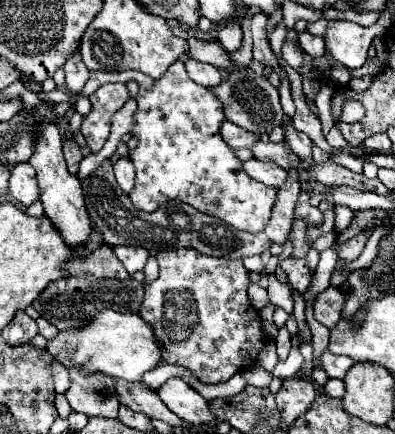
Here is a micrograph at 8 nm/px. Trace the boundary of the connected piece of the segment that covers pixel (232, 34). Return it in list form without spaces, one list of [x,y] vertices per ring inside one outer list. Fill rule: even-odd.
[[[230,21],[230,23],[220,23],[216,25],[216,33],[218,33],[218,41],[226,51],[236,51],[242,45],[242,31],[240,31],[240,23],[238,21]]]

